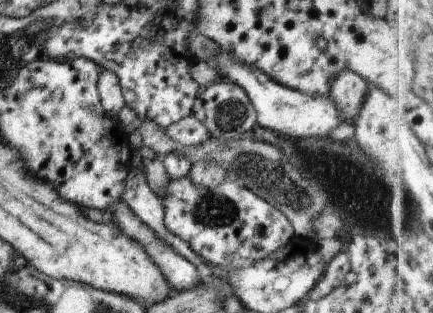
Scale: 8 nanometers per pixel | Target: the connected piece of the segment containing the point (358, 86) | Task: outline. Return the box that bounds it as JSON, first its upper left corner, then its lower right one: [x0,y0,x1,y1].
[329,70,368,124]

